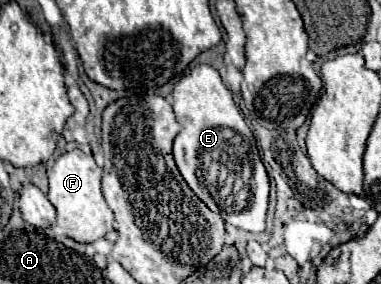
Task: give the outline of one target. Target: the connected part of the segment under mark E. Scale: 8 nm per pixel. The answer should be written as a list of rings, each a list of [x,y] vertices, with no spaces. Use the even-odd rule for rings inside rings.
[[[205,63],[193,65],[175,83],[175,87],[171,91],[171,101],[173,101],[173,111],[177,117],[177,123],[183,127],[173,141],[173,159],[175,159],[179,173],[191,187],[191,191],[211,211],[219,213],[225,219],[231,219],[233,227],[245,229],[251,233],[263,233],[265,231],[265,213],[267,213],[267,203],[269,203],[269,177],[267,177],[267,171],[257,153],[255,137],[253,137],[251,129],[247,127],[243,115],[239,113],[231,91],[223,85],[219,71],[215,71],[211,65],[205,65]],[[229,129],[235,133],[235,143],[233,143],[233,137],[229,135]],[[239,179],[243,183],[243,193],[233,193],[231,187]]]

